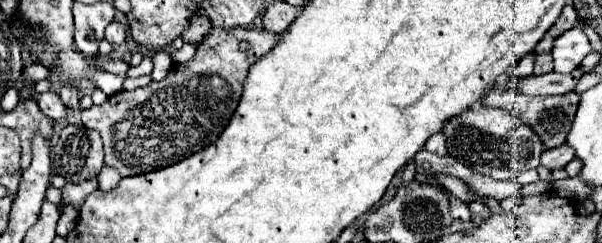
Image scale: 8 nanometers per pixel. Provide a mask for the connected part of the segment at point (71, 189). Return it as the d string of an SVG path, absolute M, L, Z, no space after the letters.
M89 179L81 183L65 183L65 187L61 189L61 203L57 207L65 209L67 205L73 205L75 209L81 209L87 195L91 195L97 187L99 187L97 179Z

